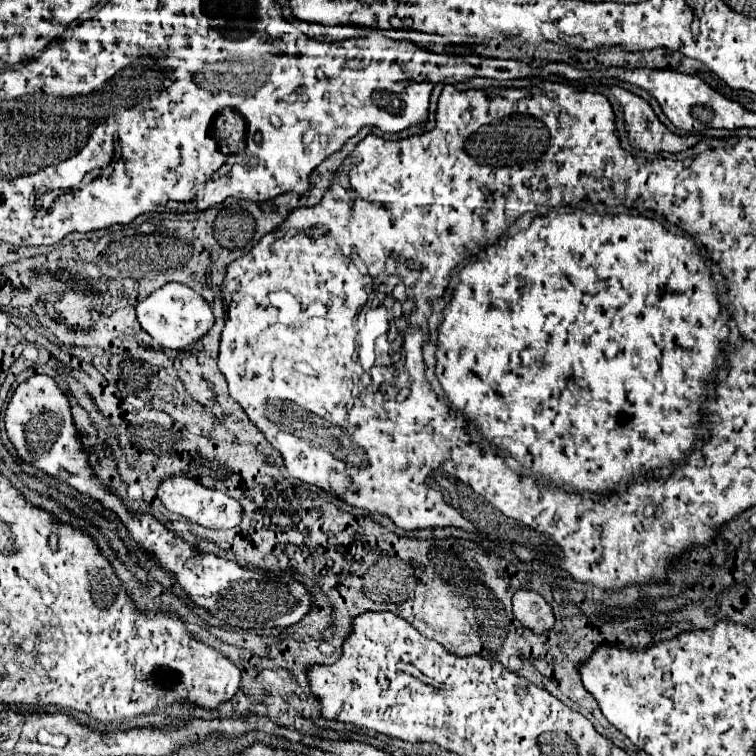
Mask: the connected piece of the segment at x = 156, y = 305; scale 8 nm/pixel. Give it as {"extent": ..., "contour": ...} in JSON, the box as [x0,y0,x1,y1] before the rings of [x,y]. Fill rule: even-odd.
{"extent":[136,283,214,349],"contour":[[[166,283],[164,287],[150,293],[146,299],[138,303],[136,315],[142,329],[166,349],[186,349],[194,341],[202,339],[214,325],[210,305],[196,291],[182,283]]]}

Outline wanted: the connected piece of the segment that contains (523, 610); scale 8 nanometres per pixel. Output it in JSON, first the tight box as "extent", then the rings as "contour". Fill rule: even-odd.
{"extent":[512,591,554,633],"contour":[[[516,591],[512,597],[514,617],[534,633],[544,633],[554,625],[554,615],[550,605],[538,593]]]}

